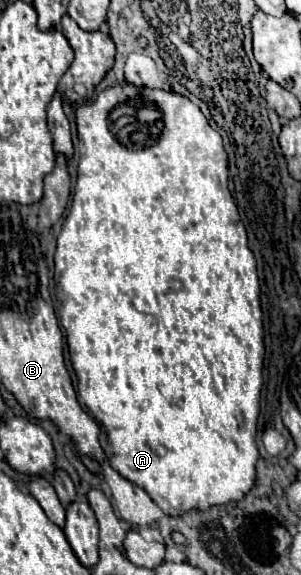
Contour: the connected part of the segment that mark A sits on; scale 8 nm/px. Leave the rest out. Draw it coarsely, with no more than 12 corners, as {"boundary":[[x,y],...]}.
{"boundary":[[77,107],[54,307],[165,515],[255,485],[263,311],[221,135]]}

